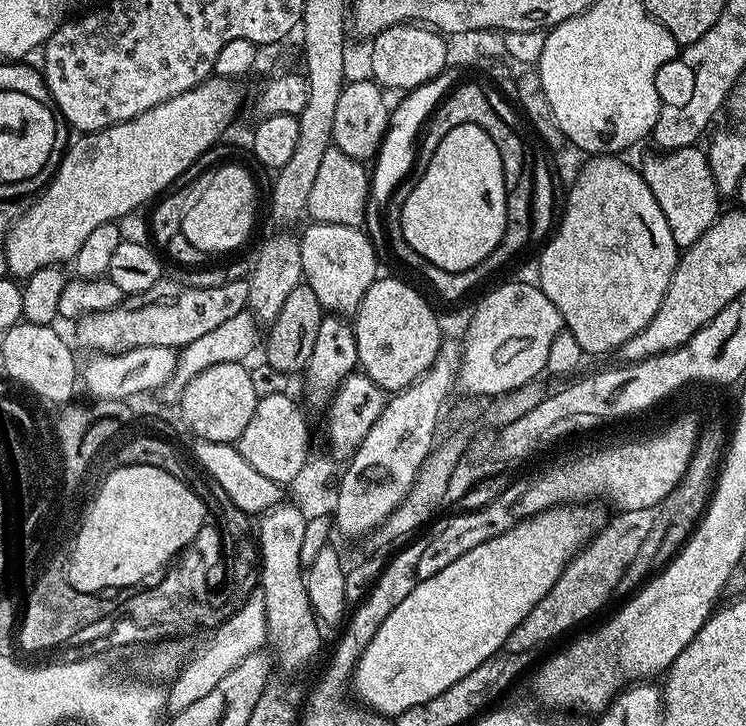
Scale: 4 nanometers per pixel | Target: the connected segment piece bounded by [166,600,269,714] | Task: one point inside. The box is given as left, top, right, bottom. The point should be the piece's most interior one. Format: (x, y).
(246, 631)

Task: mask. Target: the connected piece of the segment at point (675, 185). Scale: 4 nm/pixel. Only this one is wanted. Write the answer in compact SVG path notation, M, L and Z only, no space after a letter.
M703 147L661 151L656 155L645 158L642 175L646 186L650 186L650 194L654 194L658 206L662 206L662 214L666 214L666 222L670 226L670 234L674 234L677 249L683 250L698 242L698 238L710 230L716 217L721 215L722 197L710 170L708 153Z

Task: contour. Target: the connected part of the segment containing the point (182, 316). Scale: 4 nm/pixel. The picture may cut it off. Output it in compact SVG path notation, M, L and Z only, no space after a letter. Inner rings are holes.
M161 278L150 290L146 290L137 296L129 296L120 301L118 306L101 312L91 312L89 316L80 317L75 325L76 336L84 348L90 348L93 353L98 352L124 352L134 350L140 346L164 346L177 350L184 348L196 338L202 337L210 330L215 330L222 322L245 311L248 308L248 282L247 279L226 282L226 286L210 286L199 288L198 286L186 286L179 279Z

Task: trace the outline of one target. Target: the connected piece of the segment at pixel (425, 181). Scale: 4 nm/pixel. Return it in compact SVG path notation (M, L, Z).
M474 125L464 130L455 127L434 150L430 166L422 174L418 186L407 192L406 202L400 205L402 234L424 259L448 271L466 271L478 266L487 255L502 242L506 227L507 194L504 185L504 167L498 154L498 146L487 138L485 131L476 132Z

